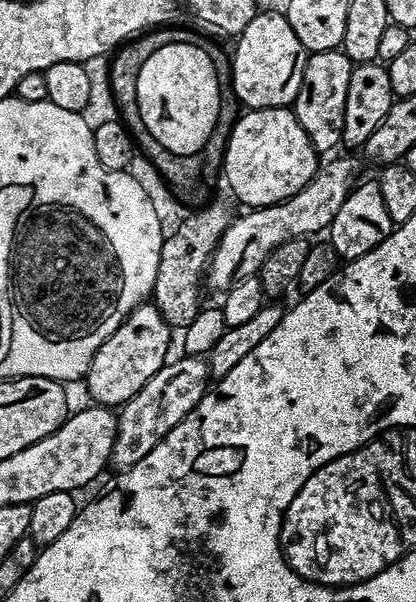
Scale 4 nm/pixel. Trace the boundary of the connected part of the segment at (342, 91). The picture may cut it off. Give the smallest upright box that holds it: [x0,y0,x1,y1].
[291,49,354,153]

